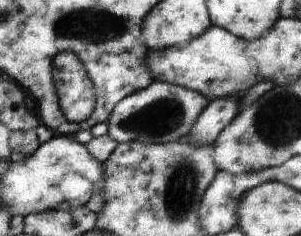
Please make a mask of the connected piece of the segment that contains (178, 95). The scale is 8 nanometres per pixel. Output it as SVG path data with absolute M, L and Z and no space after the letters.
M153 80L146 89L134 92L132 96L120 101L108 123L108 135L117 143L136 140L144 143L165 144L189 139L193 127L204 110L208 108L209 99L203 94L183 87Z

